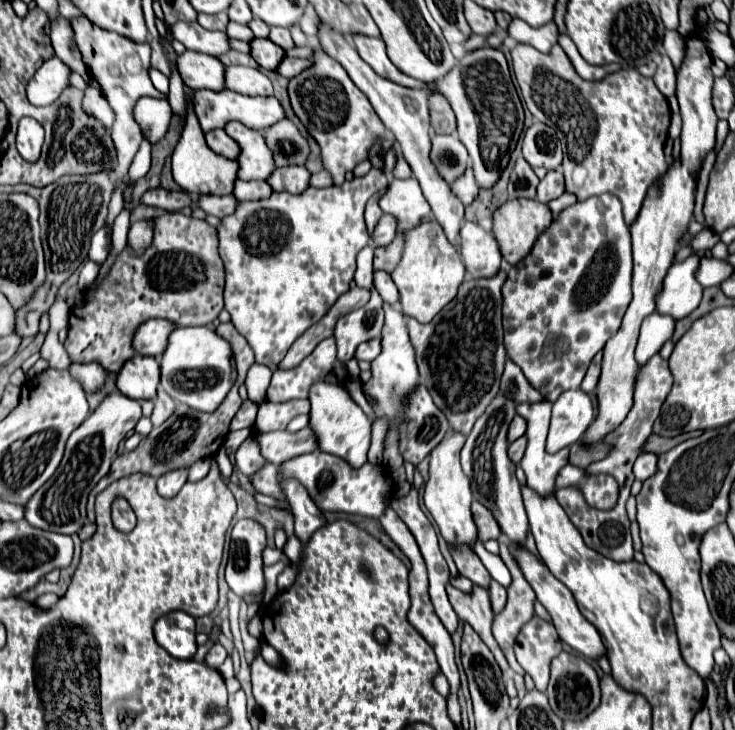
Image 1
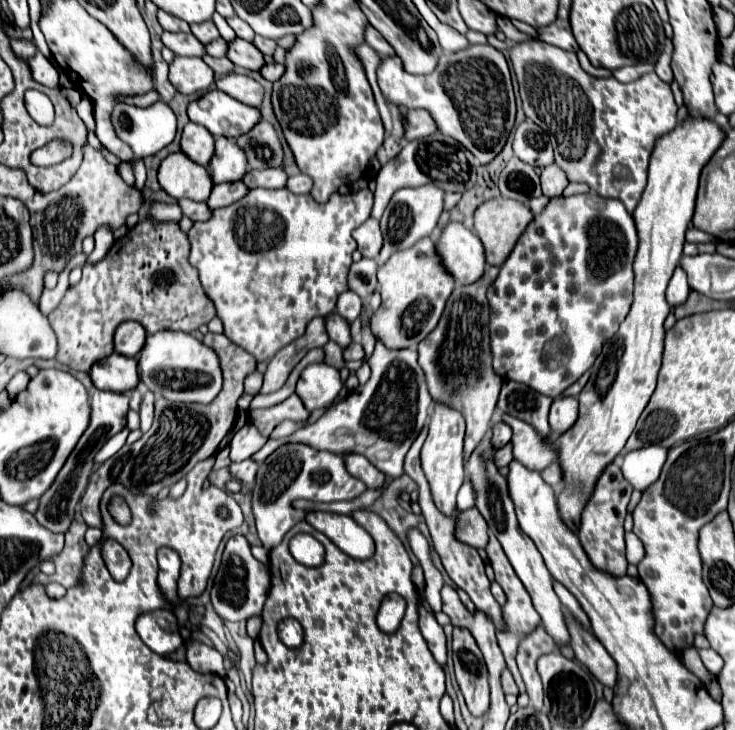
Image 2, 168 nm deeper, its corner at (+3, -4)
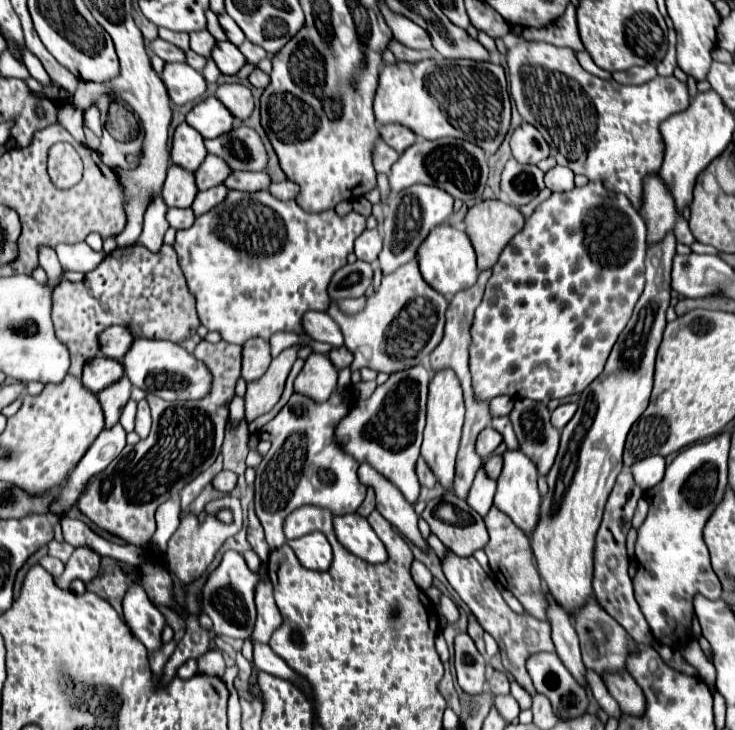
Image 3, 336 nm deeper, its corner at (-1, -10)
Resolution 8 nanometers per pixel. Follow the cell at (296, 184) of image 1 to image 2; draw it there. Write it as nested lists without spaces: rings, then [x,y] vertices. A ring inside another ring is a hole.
[[[264,168],[264,170],[248,170],[242,182],[248,188],[284,188],[286,172],[282,168]]]

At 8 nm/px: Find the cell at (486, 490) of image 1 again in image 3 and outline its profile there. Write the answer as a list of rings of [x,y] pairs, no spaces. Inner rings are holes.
[[[546,594],[548,600],[548,608],[546,608],[546,616],[548,622],[552,626],[552,642],[556,646],[556,654],[560,656],[562,664],[570,670],[572,676],[576,676],[578,682],[586,682],[584,680],[584,664],[580,658],[580,646],[578,646],[578,636],[576,630],[572,626],[572,620],[568,616],[566,610],[562,610],[562,606],[550,596]]]

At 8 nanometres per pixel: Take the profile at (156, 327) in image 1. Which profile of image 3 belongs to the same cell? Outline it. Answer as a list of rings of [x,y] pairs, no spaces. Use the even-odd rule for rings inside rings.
[[[110,326],[108,330],[104,330],[104,334],[100,334],[102,354],[108,358],[114,358],[118,362],[130,350],[132,342],[134,342],[134,336],[124,326]]]

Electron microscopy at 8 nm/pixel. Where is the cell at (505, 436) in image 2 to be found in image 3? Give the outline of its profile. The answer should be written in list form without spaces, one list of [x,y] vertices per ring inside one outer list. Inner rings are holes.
[[[488,426],[488,428],[484,428],[484,430],[480,432],[480,438],[478,438],[478,442],[476,442],[476,452],[478,452],[482,458],[486,458],[486,456],[492,454],[500,444],[502,444],[502,434],[500,434],[498,430],[494,430],[492,426]]]

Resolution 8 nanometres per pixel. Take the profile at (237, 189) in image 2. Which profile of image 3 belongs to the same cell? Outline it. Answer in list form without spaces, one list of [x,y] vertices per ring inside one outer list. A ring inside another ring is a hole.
[[[216,186],[216,188],[212,188],[212,190],[200,192],[200,194],[196,196],[196,202],[192,204],[194,214],[196,214],[196,216],[206,214],[208,210],[212,210],[212,208],[218,206],[220,202],[224,202],[226,196],[228,196],[228,192],[230,192],[230,190],[228,190],[226,186]]]

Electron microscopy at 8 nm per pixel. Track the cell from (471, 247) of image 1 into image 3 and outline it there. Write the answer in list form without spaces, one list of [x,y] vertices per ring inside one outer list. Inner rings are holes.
[[[448,224],[436,226],[436,230],[432,230],[432,234],[424,240],[424,246],[420,246],[418,262],[420,262],[420,272],[424,280],[444,296],[454,296],[456,292],[474,286],[480,274],[476,266],[476,252],[468,234]]]

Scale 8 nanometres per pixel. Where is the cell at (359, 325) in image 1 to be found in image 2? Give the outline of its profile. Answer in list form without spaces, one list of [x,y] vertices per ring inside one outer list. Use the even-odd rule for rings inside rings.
[[[330,314],[330,316],[324,318],[324,322],[326,322],[326,332],[328,332],[330,340],[340,344],[342,348],[346,348],[352,342],[350,326],[348,326],[348,322],[344,318],[340,318],[338,314]]]

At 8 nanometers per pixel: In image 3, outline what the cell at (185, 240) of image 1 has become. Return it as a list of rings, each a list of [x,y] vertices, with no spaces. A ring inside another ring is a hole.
[[[140,244],[116,248],[98,264],[96,270],[88,272],[82,282],[68,282],[68,280],[60,282],[52,292],[52,320],[56,336],[70,348],[70,360],[72,360],[70,374],[76,378],[82,378],[84,364],[100,354],[100,342],[98,342],[100,332],[104,332],[114,324],[126,326],[134,338],[170,340],[176,344],[188,340],[200,326],[200,318],[196,312],[196,298],[188,290],[186,278],[178,264],[178,254],[170,244],[162,244],[160,252],[150,252]]]

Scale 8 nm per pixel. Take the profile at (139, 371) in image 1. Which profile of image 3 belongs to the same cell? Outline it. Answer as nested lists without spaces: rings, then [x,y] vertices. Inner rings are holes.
[[[96,356],[92,358],[92,362],[88,362],[88,366],[84,366],[82,382],[86,388],[98,394],[104,388],[122,380],[122,376],[124,376],[124,366],[120,366],[120,362],[106,356]]]

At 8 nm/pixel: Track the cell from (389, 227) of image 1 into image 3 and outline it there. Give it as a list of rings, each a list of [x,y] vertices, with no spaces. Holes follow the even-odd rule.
[[[364,230],[354,242],[354,254],[364,262],[376,262],[382,250],[382,234],[378,230]]]

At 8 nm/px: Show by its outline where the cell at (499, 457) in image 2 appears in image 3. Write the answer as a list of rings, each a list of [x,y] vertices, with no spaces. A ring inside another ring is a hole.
[[[494,454],[494,456],[490,456],[488,458],[488,462],[484,464],[484,468],[486,468],[486,472],[488,472],[488,476],[490,478],[498,478],[500,476],[500,470],[502,470],[502,456],[500,454]]]

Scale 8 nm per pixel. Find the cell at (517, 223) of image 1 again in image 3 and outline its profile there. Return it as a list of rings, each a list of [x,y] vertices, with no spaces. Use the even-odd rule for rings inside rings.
[[[484,200],[468,210],[464,222],[466,222],[466,232],[472,240],[472,246],[478,256],[478,268],[488,270],[498,262],[500,252],[506,248],[506,244],[522,230],[526,218],[522,216],[522,212],[516,206],[504,204],[500,200]]]

